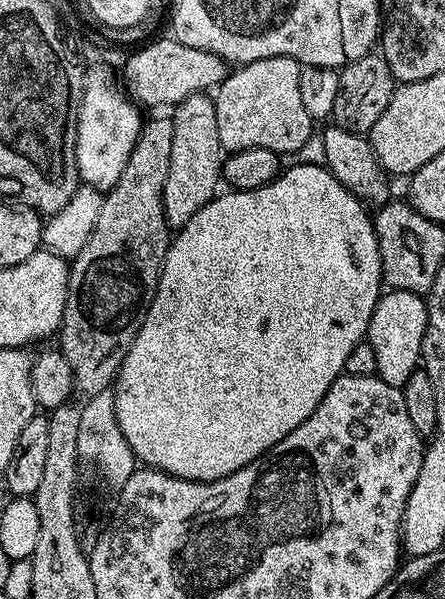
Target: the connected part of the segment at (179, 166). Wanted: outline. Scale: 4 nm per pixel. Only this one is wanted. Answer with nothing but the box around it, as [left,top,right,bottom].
[163,93,223,228]

